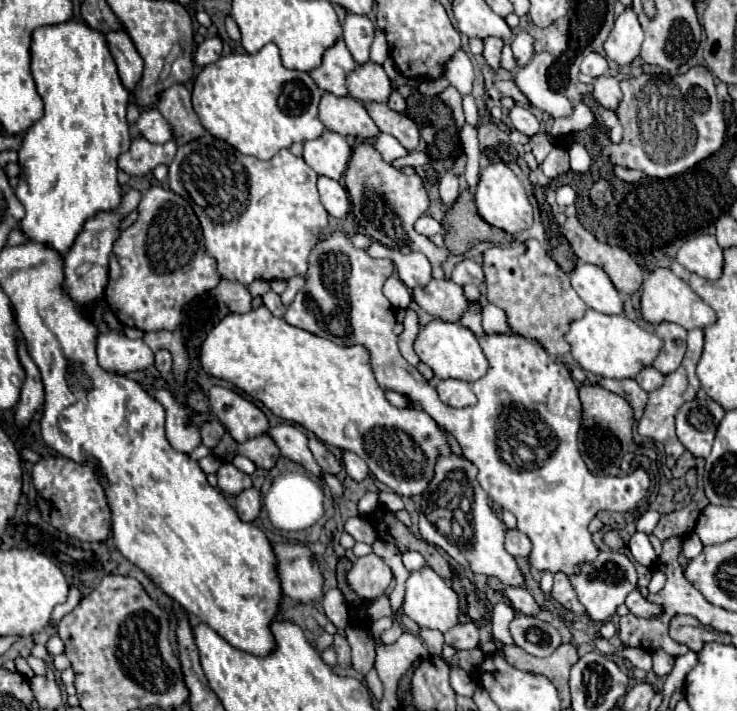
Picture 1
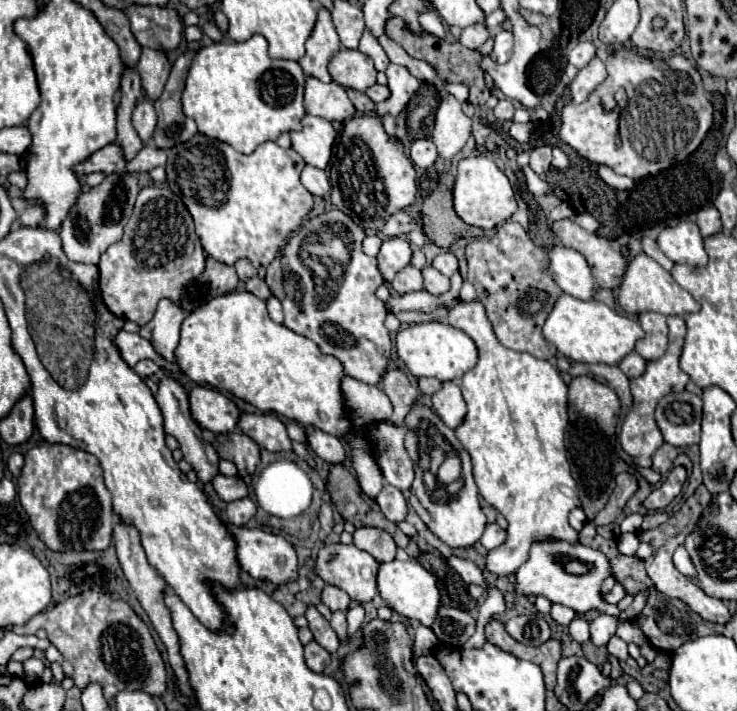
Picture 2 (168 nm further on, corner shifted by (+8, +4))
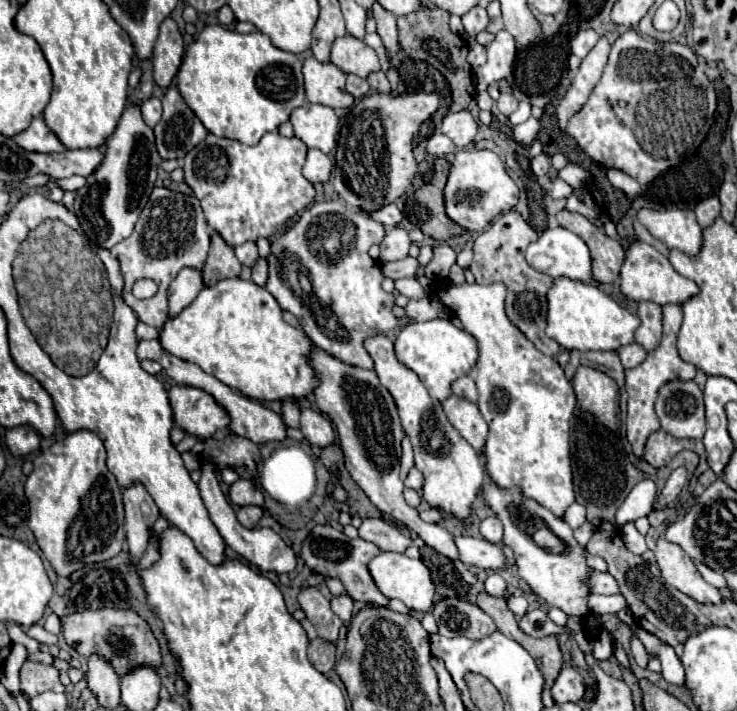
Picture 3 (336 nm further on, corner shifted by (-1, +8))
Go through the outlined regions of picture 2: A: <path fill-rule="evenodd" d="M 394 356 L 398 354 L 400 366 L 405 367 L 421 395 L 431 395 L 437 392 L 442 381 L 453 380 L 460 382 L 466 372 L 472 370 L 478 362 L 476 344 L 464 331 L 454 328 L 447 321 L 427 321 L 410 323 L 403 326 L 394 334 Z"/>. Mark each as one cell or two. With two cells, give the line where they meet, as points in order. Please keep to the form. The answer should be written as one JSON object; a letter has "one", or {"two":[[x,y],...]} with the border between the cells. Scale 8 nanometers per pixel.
{"A":{"two":[[415,379],[418,376],[431,376],[441,381]]}}

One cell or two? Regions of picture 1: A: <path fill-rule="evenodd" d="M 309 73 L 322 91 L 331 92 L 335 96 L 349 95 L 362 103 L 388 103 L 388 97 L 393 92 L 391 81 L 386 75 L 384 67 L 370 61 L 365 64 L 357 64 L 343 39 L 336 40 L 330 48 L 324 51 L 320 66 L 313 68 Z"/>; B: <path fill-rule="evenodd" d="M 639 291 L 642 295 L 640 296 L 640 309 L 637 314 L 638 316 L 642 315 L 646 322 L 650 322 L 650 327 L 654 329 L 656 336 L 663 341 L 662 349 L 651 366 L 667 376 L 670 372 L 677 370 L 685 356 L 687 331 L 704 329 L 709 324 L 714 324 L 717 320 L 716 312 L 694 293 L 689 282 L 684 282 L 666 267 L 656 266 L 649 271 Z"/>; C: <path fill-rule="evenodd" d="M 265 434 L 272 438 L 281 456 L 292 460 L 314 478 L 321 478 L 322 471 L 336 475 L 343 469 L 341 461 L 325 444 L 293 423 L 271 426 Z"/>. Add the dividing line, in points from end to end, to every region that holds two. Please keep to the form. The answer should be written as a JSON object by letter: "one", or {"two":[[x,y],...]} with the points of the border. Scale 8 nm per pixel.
{"A":{"two":[[357,64],[345,76],[348,94]]},"B":{"two":[[653,328],[660,321],[672,321],[679,324],[686,331]]},"C":{"two":[[308,434],[306,436],[307,447],[323,470]]}}

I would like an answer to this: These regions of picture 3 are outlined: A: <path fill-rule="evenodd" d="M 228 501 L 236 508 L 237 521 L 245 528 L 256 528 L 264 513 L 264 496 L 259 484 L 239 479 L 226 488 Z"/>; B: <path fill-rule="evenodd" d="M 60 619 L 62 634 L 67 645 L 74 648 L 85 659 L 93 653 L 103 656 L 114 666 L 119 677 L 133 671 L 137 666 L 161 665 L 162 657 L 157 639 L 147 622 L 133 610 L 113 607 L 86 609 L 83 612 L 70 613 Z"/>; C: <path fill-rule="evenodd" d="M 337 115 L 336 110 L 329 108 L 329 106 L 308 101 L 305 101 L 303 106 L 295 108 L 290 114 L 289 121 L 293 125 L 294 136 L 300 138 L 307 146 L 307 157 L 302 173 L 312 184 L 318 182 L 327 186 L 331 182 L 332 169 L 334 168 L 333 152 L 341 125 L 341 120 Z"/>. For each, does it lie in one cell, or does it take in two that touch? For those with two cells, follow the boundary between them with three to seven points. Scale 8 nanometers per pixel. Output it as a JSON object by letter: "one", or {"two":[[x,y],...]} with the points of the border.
{"A":{"two":[[236,508],[243,505],[259,505],[263,508]]},"B":"one","C":{"two":[[307,149],[316,147],[332,154]]}}

